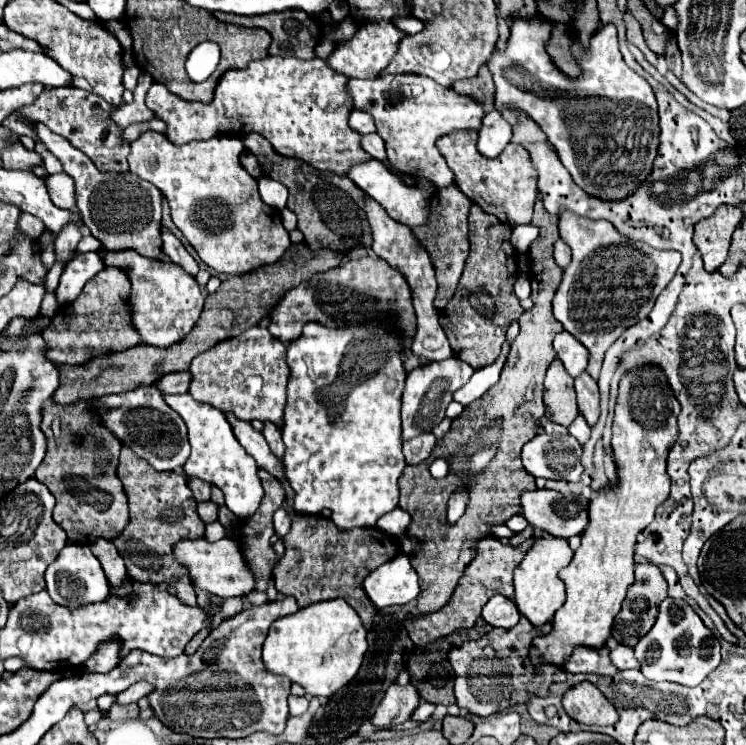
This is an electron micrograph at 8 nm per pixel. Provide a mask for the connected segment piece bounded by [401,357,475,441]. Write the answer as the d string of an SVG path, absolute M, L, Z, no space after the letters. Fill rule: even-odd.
M451 357L445 361L433 361L427 365L419 365L407 375L405 391L403 391L403 407L401 407L401 419L403 419L403 439L413 439L419 433L431 431L441 419L445 417L445 409L453 399L453 393L461 389L473 375L473 367L461 361L459 357Z

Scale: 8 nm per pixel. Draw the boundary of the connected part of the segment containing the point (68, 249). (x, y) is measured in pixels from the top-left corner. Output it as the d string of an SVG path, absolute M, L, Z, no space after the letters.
M77 223L65 225L63 231L55 239L55 257L57 257L57 261L63 261L63 265L67 265L75 257L79 241L81 241L79 225Z

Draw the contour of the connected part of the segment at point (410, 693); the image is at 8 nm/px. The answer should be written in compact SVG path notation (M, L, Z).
M391 683L391 687L387 689L387 693L385 693L383 701L379 703L371 721L377 727L399 725L411 717L411 713L419 705L419 701L421 701L421 697L419 697L415 685L401 687L399 683Z

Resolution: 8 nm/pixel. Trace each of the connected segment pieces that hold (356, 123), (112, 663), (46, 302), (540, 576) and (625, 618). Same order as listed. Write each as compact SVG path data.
M353 111L351 117L349 117L349 125L357 133L373 133L375 131L373 117L369 113L363 113L363 111Z
M113 637L111 641L105 641L85 663L83 669L97 671L97 673L107 673L113 667L117 667L121 661L121 641Z
M45 292L40 308L40 314L45 317L52 318L55 314L57 314L56 311L59 310L59 307L55 292Z
M535 537L531 549L525 553L523 561L515 567L515 605L533 625L541 627L543 623L551 621L555 611L565 601L565 585L557 577L559 569L567 567L573 559L573 549L561 537Z
M651 561L635 563L635 581L627 591L627 597L625 597L625 601L621 605L621 613L617 613L617 617L615 617L613 639L623 643L623 645L633 647L643 637L643 633L647 633L647 629L653 627L653 623L657 619L659 603L665 597L667 597L667 581L665 581L661 569Z

